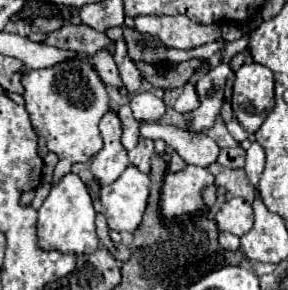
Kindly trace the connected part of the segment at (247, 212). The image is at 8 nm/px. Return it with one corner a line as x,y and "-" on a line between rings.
244,198
228,200
216,214
216,224
220,232
244,236
254,224
254,212
250,202
246,202

